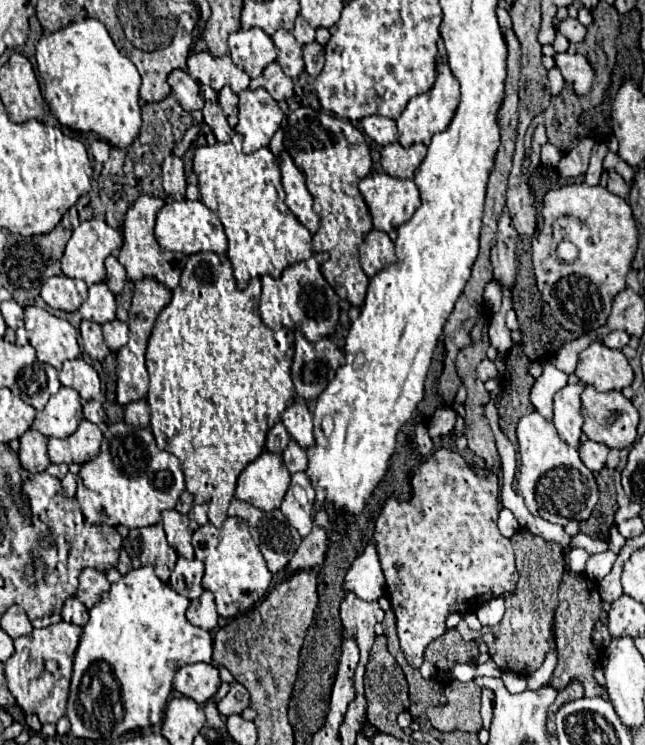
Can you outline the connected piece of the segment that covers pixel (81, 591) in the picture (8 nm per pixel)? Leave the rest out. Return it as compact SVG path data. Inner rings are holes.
M85 568L79 576L79 588L77 588L77 598L87 606L93 608L99 600L101 594L109 590L109 580L105 578L103 572L97 572L95 568Z

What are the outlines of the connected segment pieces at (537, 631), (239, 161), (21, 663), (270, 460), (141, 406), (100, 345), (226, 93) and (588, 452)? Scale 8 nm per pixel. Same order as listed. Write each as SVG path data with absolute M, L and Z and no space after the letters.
M519 530L511 536L515 558L517 558L517 570L519 570L519 582L513 594L505 596L505 616L495 626L483 626L479 634L491 632L495 640L487 644L491 660L503 670L511 670L517 674L531 674L535 672L549 652L549 638L551 638L551 624L553 614L557 608L557 588L561 584L563 572L565 572L565 554L563 548L555 542L547 542L541 536L535 536L527 530Z
M235 132L231 142L227 142L227 144L217 142L213 146L197 148L195 158L193 158L193 170L199 178L201 202L209 210L213 210L225 226L225 234L227 234L228 239L227 255L231 260L231 264L233 264L233 272L235 272L235 278L237 278L237 288L245 290L247 282L255 276L269 274L271 278L279 278L281 272L287 266L313 256L309 230L285 206L285 192L283 192L283 186L281 186L279 162L277 162L277 158L273 156L273 152L269 148L261 148L253 154L245 154L241 150L241 134Z
M69 622L33 630L29 636L15 640L15 654L5 662L5 676L11 694L15 696L23 712L37 714L41 724L55 724L61 716L65 716L73 656L79 646L81 634L83 628Z
M265 450L239 474L235 498L251 502L263 512L273 512L279 508L289 488L289 480L291 474L285 472L281 456L273 456Z
M137 400L125 406L125 422L133 428L147 428L149 426L149 404L147 400Z
M89 320L81 322L81 338L83 338L83 348L93 360L103 360L109 354L109 348L103 340L101 326Z
M225 86L221 92L219 92L219 106L223 108L223 112L227 114L227 120L229 120L229 126L235 128L237 124L237 94Z
M585 440L579 448L579 456L583 460L583 464L591 470L591 472L599 472L607 460L609 448L601 442L593 442L593 440Z

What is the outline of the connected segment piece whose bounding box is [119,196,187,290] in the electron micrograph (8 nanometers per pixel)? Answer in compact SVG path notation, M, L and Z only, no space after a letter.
M141 196L133 208L129 208L125 224L123 224L123 248L119 250L119 262L125 266L129 280L143 280L143 278L155 278L155 282L165 284L169 290L175 290L179 284L181 270L185 266L187 256L179 252L165 252L159 242L153 236L153 224L155 216L161 210L163 200L157 200L153 196Z

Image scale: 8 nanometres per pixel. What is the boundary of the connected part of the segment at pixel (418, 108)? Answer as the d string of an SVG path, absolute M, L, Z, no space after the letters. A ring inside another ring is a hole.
M439 64L437 66L437 82L435 86L425 92L425 94L419 94L417 98L411 98L407 108L403 110L403 114L397 118L397 128L399 128L399 144L403 148L409 148L417 142L421 144L429 144L431 142L431 136L437 134L437 132L443 132L451 118L455 116L455 110L457 110L457 104L459 104L459 92L457 92L457 80L453 80L453 74L449 72L447 64Z

